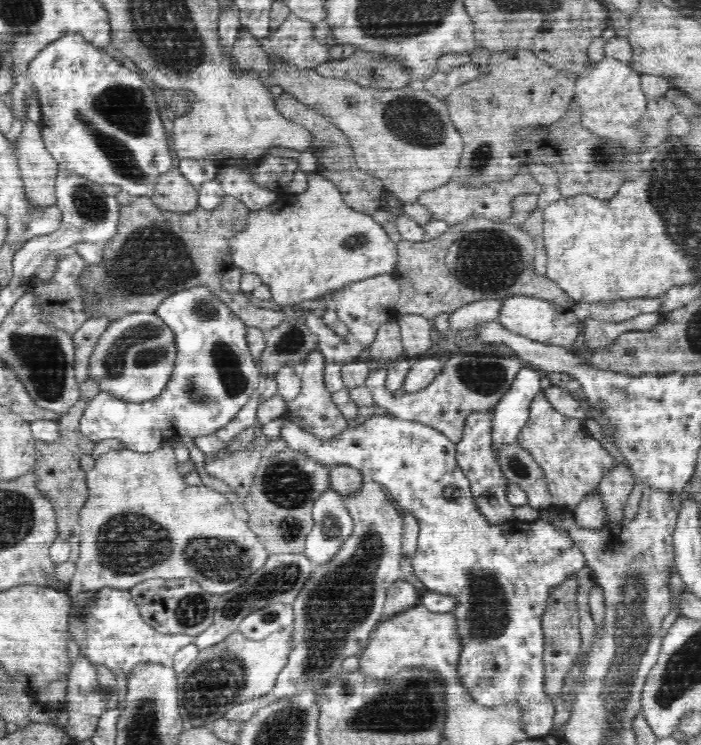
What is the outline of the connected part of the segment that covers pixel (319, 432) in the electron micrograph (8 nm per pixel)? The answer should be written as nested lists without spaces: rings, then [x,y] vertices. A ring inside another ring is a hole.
[[[320,348],[310,351],[303,360],[299,370],[301,377],[301,389],[294,400],[287,403],[287,417],[289,422],[297,424],[302,430],[313,434],[322,442],[328,442],[348,428],[348,419],[342,415],[342,411],[332,401],[331,392],[324,385],[324,366],[326,360],[320,352]]]

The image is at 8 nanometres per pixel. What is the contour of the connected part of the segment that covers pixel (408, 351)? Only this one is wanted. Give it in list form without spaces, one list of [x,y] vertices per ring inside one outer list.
[[[404,314],[398,316],[400,337],[405,355],[408,357],[421,357],[432,346],[432,325],[430,319],[420,314]]]

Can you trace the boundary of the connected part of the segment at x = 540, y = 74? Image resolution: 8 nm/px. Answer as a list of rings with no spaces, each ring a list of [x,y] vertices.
[[[476,45],[470,58],[480,73],[472,82],[458,86],[443,102],[465,144],[455,180],[481,187],[520,172],[517,130],[524,126],[547,125],[562,118],[575,100],[576,74],[548,65],[530,50],[512,48],[490,52]]]

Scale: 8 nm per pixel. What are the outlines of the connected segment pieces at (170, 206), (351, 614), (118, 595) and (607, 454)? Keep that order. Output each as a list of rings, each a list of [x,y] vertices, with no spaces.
[[[179,170],[167,171],[158,178],[157,190],[150,197],[160,209],[176,213],[189,213],[199,207],[198,191]]]
[[[365,480],[362,484],[362,489],[358,490],[358,493],[348,494],[348,497],[343,498],[343,503],[346,509],[349,511],[351,518],[353,519],[355,528],[353,534],[349,537],[349,540],[342,545],[342,549],[338,550],[337,554],[331,558],[331,562],[326,565],[318,566],[314,568],[311,573],[310,579],[306,582],[306,586],[303,586],[298,593],[298,596],[292,602],[292,608],[294,613],[294,626],[293,630],[293,646],[295,647],[292,652],[290,652],[288,658],[288,664],[282,668],[281,674],[278,674],[277,682],[274,684],[274,688],[270,690],[269,694],[264,694],[260,698],[254,698],[254,700],[246,701],[243,703],[231,703],[228,706],[226,714],[223,716],[225,720],[231,720],[232,722],[248,720],[260,707],[264,705],[269,705],[270,702],[275,701],[280,697],[291,697],[294,694],[298,694],[298,690],[302,689],[312,689],[319,690],[322,688],[334,675],[337,675],[341,670],[341,664],[346,660],[346,658],[351,656],[359,656],[360,652],[368,646],[373,630],[385,619],[383,614],[383,608],[386,600],[386,592],[392,586],[392,583],[402,579],[401,572],[401,560],[402,560],[402,540],[403,540],[403,528],[404,520],[403,515],[394,508],[393,504],[388,501],[384,491],[380,489],[380,483],[374,481]]]
[[[102,587],[98,590],[92,610],[88,614],[82,614],[84,616],[83,645],[79,646],[72,635],[70,642],[67,642],[66,657],[69,657],[72,666],[78,658],[83,657],[96,668],[104,666],[114,674],[122,670],[122,674],[126,677],[128,674],[133,674],[133,671],[144,662],[167,666],[167,668],[173,666],[174,655],[177,651],[191,644],[195,638],[182,634],[160,634],[146,624],[138,610],[129,589]]]
[[[540,390],[530,405],[528,422],[516,438],[543,470],[554,506],[571,511],[582,503],[586,494],[599,490],[603,476],[616,466],[617,455],[594,439],[583,421],[584,418],[568,418],[558,412]]]

